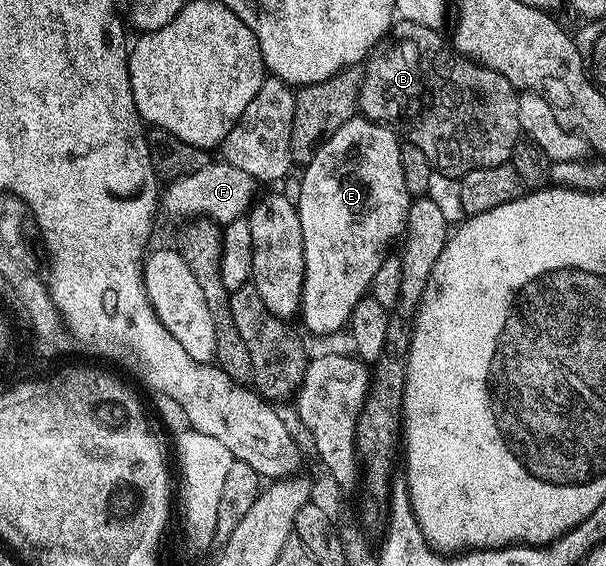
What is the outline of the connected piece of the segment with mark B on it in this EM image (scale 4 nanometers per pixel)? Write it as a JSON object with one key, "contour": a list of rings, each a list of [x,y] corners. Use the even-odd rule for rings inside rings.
{"contour":[[[400,20],[394,21],[384,38],[370,50],[369,57],[363,63],[357,108],[369,121],[379,122],[392,128],[405,142],[410,142],[411,144],[415,144],[415,148],[420,148],[423,156],[427,156],[429,165],[433,167],[434,171],[441,173],[442,170],[443,173],[450,174],[454,180],[457,180],[472,170],[503,166],[512,159],[515,144],[522,137],[521,125],[519,124],[519,104],[517,103],[519,94],[506,78],[499,76],[494,70],[488,70],[481,63],[474,62],[454,52],[447,45],[447,42],[447,47],[445,47],[445,42],[440,38],[441,36],[438,31],[427,28],[423,24],[411,24],[410,22],[402,22]]]}

